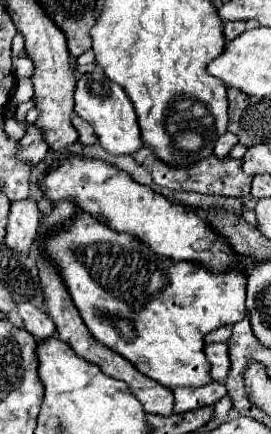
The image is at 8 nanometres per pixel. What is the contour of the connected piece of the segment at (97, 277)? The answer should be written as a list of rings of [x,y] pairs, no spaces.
[[[77,214],[65,222],[65,228],[59,226],[45,234],[45,238],[37,238],[37,242],[41,242],[37,248],[43,252],[43,256],[59,270],[73,304],[77,306],[95,340],[99,340],[109,350],[119,352],[139,372],[157,380],[165,388],[173,390],[177,386],[201,386],[213,382],[209,376],[209,362],[203,354],[203,336],[219,326],[235,324],[241,320],[241,316],[247,314],[245,276],[241,266],[225,274],[209,274],[209,270],[193,262],[163,262],[137,238],[113,232],[105,224],[99,224],[85,214]]]

